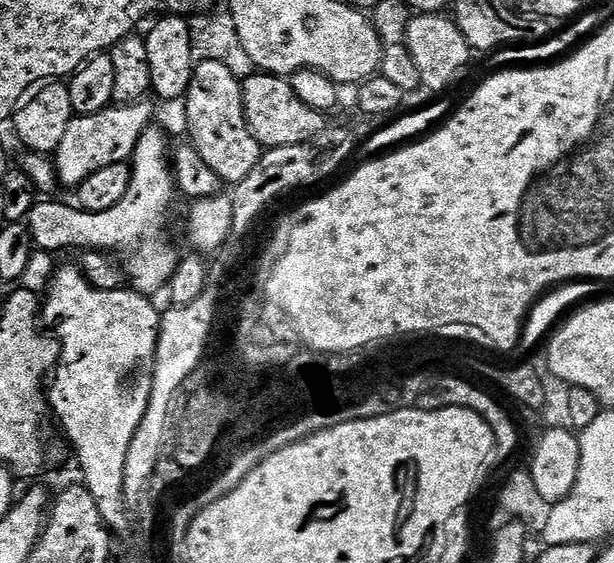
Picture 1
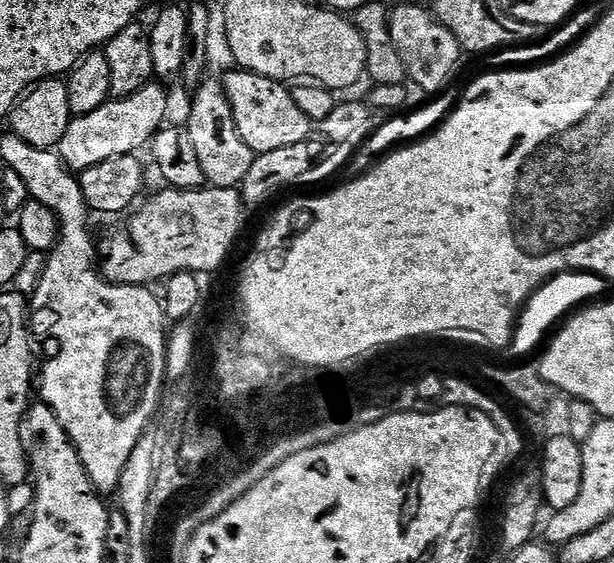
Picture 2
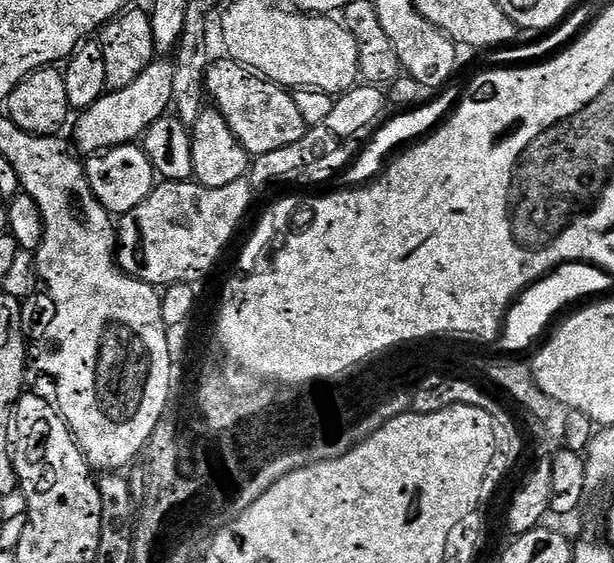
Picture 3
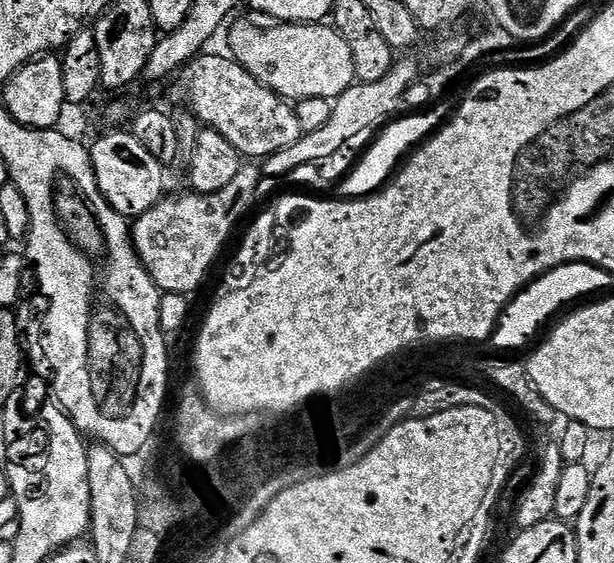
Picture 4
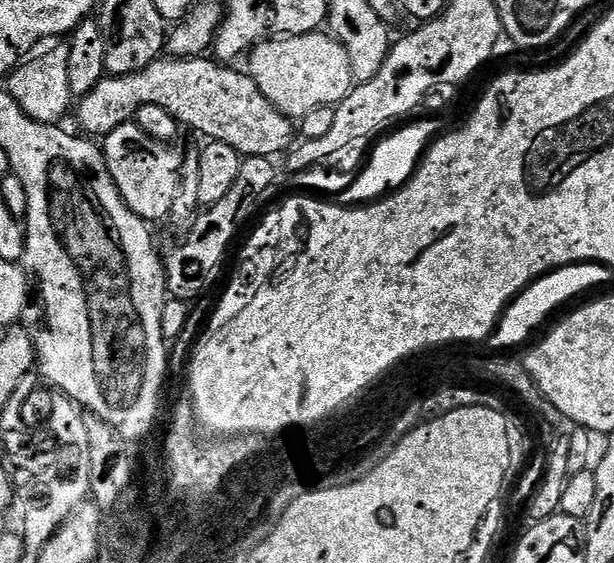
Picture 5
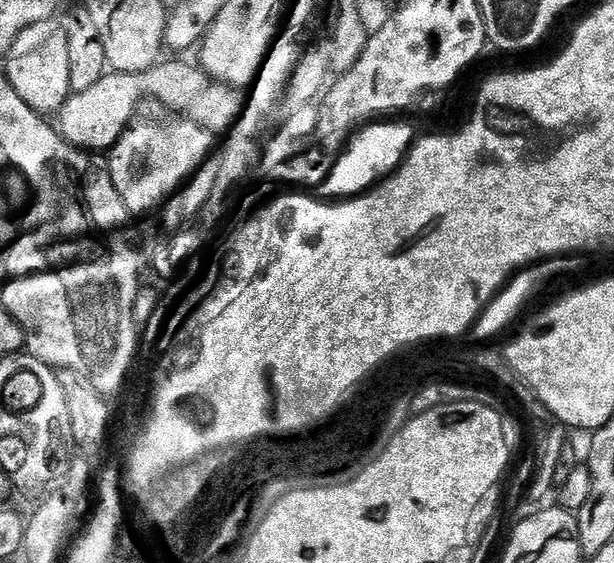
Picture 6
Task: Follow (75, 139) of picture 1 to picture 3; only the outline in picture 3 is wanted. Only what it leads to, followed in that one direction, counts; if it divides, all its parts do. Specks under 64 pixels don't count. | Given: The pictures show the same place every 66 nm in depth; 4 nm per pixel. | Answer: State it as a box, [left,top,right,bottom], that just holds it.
[75,58,175,154]

